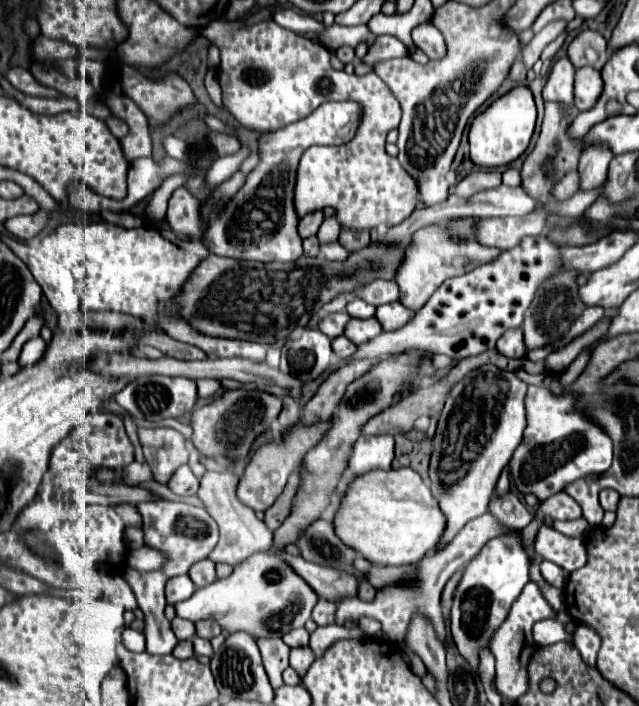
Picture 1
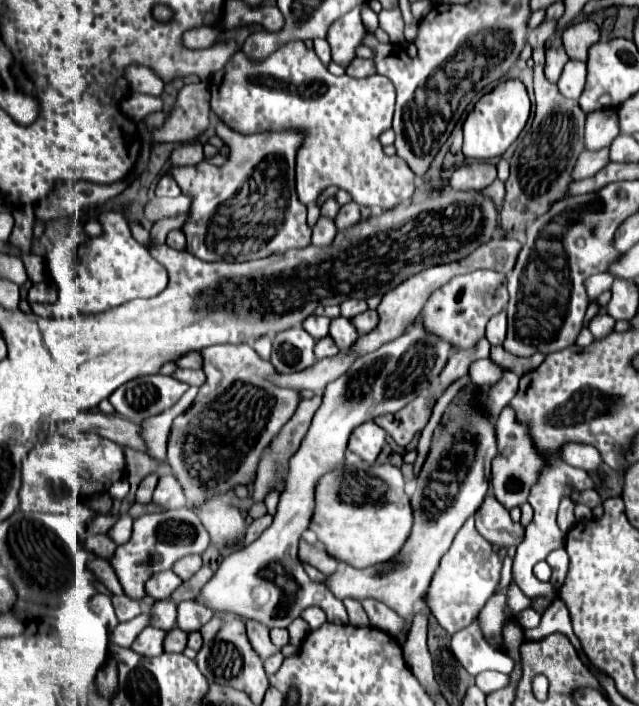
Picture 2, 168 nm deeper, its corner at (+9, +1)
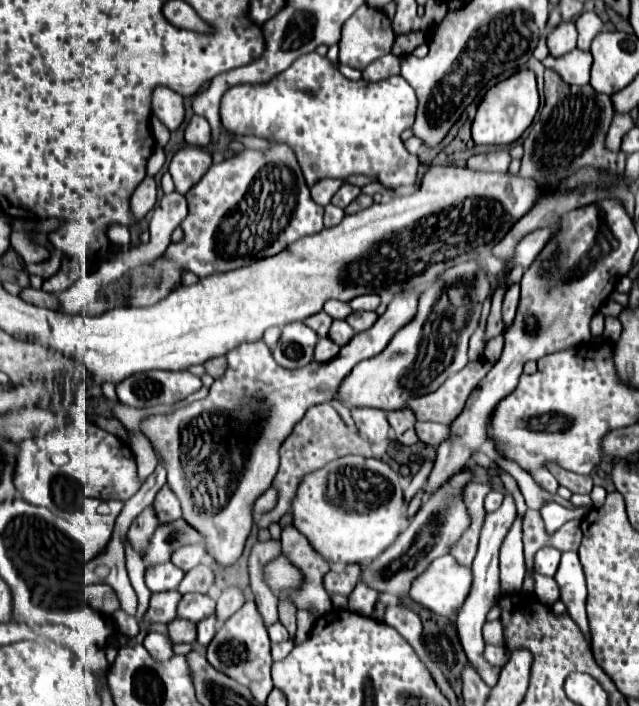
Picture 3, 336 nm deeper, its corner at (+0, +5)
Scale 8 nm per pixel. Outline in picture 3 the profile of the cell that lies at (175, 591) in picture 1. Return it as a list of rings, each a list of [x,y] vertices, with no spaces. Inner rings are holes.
[[[172,562],[146,568],[146,586],[152,592],[176,590],[178,584],[182,582],[182,578],[184,578],[184,572],[178,566],[174,566]]]

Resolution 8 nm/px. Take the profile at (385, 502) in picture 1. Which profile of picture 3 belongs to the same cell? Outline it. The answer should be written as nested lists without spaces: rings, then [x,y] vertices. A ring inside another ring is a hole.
[[[344,456],[322,470],[316,470],[314,474],[308,474],[300,486],[298,494],[292,500],[292,514],[294,514],[294,526],[312,542],[314,550],[318,550],[326,560],[330,562],[344,562],[344,564],[368,564],[376,556],[380,556],[396,536],[408,528],[408,504],[404,500],[404,492],[396,488],[396,478],[400,474],[390,468],[384,460],[378,458],[364,458],[364,456]],[[328,478],[334,478],[332,484],[328,484]]]

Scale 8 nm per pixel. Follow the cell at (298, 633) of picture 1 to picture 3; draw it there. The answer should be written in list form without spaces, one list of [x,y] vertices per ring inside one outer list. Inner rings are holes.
[[[276,622],[274,626],[270,626],[270,628],[268,628],[268,634],[270,634],[270,640],[272,640],[272,642],[284,642],[284,640],[290,640],[288,630],[286,630],[280,622]]]

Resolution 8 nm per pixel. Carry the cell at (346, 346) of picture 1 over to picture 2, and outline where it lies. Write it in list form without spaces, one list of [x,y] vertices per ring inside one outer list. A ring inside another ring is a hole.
[[[327,336],[327,338],[323,338],[323,340],[319,340],[317,344],[315,344],[315,356],[317,358],[329,358],[329,356],[333,356],[333,354],[339,354],[339,348],[335,346],[335,342]]]

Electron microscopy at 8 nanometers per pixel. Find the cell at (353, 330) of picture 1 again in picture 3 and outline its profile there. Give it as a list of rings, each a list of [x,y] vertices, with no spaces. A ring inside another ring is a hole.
[[[334,320],[334,322],[332,322],[332,328],[330,328],[330,332],[328,332],[328,336],[330,336],[336,344],[340,344],[340,346],[348,344],[354,334],[356,334],[356,332],[352,330],[352,326],[350,326],[346,320]]]

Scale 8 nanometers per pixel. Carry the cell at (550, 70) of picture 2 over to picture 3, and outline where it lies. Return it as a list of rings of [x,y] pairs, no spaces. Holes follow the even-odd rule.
[[[562,22],[546,34],[548,50],[554,58],[560,58],[576,48],[576,26],[574,22]]]

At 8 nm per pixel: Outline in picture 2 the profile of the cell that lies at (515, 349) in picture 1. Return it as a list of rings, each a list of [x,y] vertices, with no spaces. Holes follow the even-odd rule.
[[[501,310],[487,324],[487,340],[491,342],[491,346],[503,344],[505,332],[507,332],[507,314],[505,314],[505,310]]]

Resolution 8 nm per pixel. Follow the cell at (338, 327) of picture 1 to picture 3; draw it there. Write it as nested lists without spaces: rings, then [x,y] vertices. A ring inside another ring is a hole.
[[[320,312],[320,314],[312,316],[312,318],[306,318],[304,322],[306,322],[306,326],[312,326],[312,330],[316,330],[316,334],[320,334],[320,338],[324,338],[324,336],[328,336],[332,318],[326,312]]]

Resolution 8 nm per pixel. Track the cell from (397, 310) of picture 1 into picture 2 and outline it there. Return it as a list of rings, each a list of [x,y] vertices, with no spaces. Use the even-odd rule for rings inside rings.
[[[367,310],[367,312],[351,318],[351,324],[355,326],[355,330],[359,334],[367,334],[367,332],[371,332],[379,324],[379,316],[377,316],[375,310]]]

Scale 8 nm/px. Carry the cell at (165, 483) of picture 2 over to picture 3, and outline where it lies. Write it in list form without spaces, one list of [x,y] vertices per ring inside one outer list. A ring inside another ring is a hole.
[[[164,484],[160,488],[160,492],[156,494],[154,510],[156,510],[156,516],[158,516],[160,522],[172,522],[172,520],[176,520],[176,518],[182,516],[180,500],[176,498],[176,494],[172,494],[172,490],[170,490],[168,484]]]

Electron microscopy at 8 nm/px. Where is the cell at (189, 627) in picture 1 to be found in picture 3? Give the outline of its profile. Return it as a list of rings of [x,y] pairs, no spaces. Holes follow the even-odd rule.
[[[172,590],[172,592],[158,592],[158,594],[152,594],[150,598],[150,608],[146,610],[144,614],[144,620],[140,622],[140,638],[130,638],[127,642],[127,646],[136,646],[142,642],[142,634],[146,632],[146,626],[148,624],[170,624],[178,612],[178,602],[182,600],[182,594]]]

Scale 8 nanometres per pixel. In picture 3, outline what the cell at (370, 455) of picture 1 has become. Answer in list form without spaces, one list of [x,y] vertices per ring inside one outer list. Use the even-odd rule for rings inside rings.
[[[372,408],[352,410],[352,420],[358,432],[372,444],[380,444],[390,438],[390,424],[386,420],[384,410],[372,410]]]

